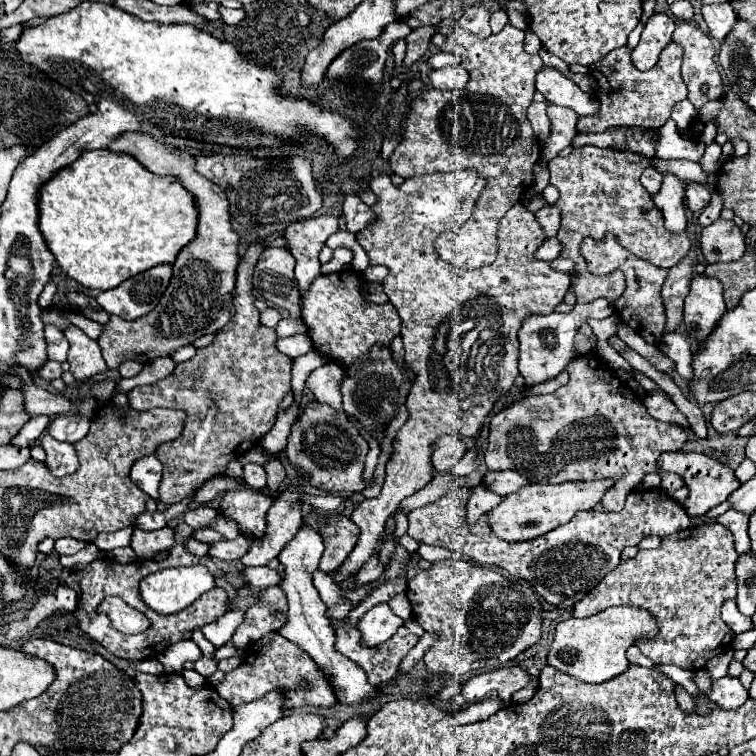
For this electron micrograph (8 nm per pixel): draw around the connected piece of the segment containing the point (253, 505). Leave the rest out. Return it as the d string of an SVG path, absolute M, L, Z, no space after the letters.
M239 460L227 466L227 478L235 480L239 488L227 490L219 504L219 512L237 522L239 532L251 540L265 538L267 530L267 510L273 506L273 498L269 494L261 494L259 490L247 486L243 482L243 466Z

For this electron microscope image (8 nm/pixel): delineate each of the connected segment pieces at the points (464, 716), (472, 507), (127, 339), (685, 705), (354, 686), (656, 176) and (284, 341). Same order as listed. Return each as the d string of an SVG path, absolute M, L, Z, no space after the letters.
M491 696L491 698L485 698L485 700L481 700L481 702L477 702L477 704L471 704L471 706L465 708L465 710L457 712L457 714L455 714L455 720L459 720L461 726L463 726L463 724L473 724L473 722L477 722L477 720L483 720L483 718L495 714L495 710L499 710L499 708L503 708L501 700L499 700L497 696Z
M475 486L469 490L469 500L467 500L467 524L475 524L479 516L495 508L503 498L497 494L491 494L483 486Z
M141 132L123 134L113 140L109 148L115 152L131 154L157 176L177 178L185 186L185 190L193 194L199 210L197 234L179 252L173 264L171 286L167 286L155 310L133 322L127 322L119 316L109 316L109 322L103 324L99 344L103 348L105 362L109 368L119 368L125 360L137 360L145 364L145 360L171 356L181 346L193 344L199 336L219 332L231 320L231 292L235 286L235 270L239 264L239 236L231 228L227 196L217 184L195 172L195 160L189 152L179 152Z
M681 684L675 686L675 698L677 698L677 702L679 702L679 706L683 710L687 710L687 712L693 710L693 698L691 698L691 694Z
M301 526L297 536L281 550L279 562L285 566L281 590L287 596L289 608L287 608L287 622L277 632L283 638L291 640L293 644L301 646L319 664L321 672L327 676L327 680L341 704L351 706L351 704L361 704L367 700L377 700L381 696L381 692L375 686L371 686L365 670L361 666L357 666L355 662L349 662L349 658L345 658L343 654L337 654L337 650L335 650L335 630L333 630L329 618L325 616L327 608L311 582L311 574L317 570L321 554L323 554L323 540L315 530L311 530L307 526Z
M645 168L643 174L641 174L641 184L643 188L649 192L649 194L657 194L659 188L661 188L661 182L663 182L663 176L655 170L655 168Z
M295 334L295 336L289 336L289 338L279 338L277 348L283 354L287 354L289 358L299 358L299 356L307 354L313 346L311 346L311 340L305 334Z

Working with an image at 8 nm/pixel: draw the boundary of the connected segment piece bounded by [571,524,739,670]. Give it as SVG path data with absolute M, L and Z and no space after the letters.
M707 524L701 528L687 528L679 534L671 534L661 540L661 546L655 550L639 550L639 554L627 562L621 562L615 570L611 570L583 600L575 602L571 616L587 618L609 606L639 606L647 608L659 626L659 634L655 638L639 638L635 646L655 664L673 664L683 670L699 670L707 660L727 650L735 638L729 626L721 618L721 606L725 600L733 600L737 594L737 578L735 578L735 562L739 560L733 534L723 524Z

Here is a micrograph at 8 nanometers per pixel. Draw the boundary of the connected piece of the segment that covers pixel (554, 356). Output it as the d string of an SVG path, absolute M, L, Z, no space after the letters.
M599 298L589 304L575 304L567 314L549 314L549 316L531 316L523 322L519 330L519 374L525 378L525 386L535 386L555 378L559 372L567 368L567 364L579 356L573 348L573 336L577 334L579 326L587 318L605 318L611 316L613 308L605 298Z

